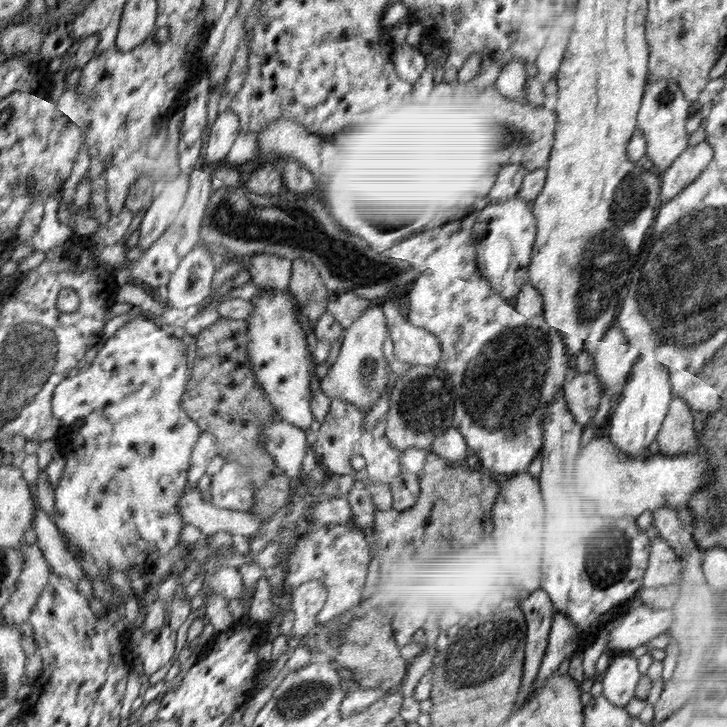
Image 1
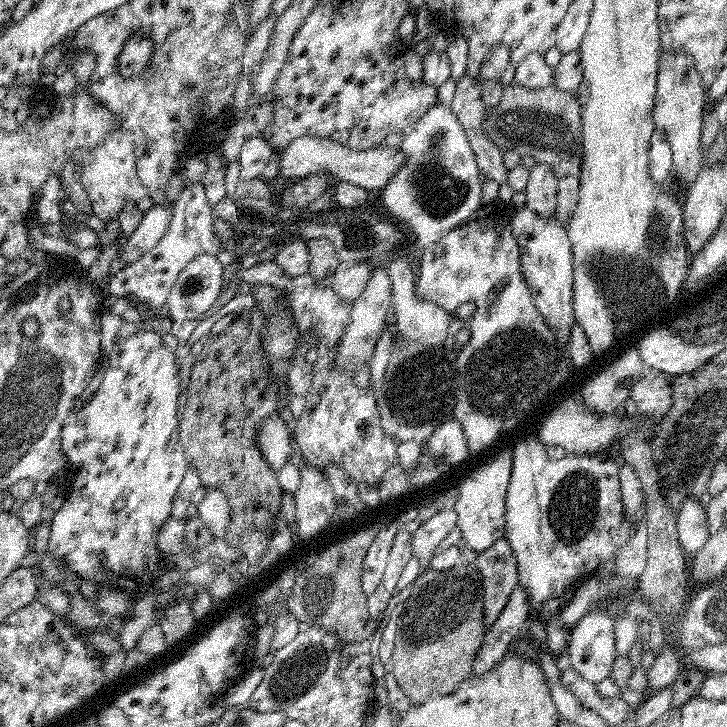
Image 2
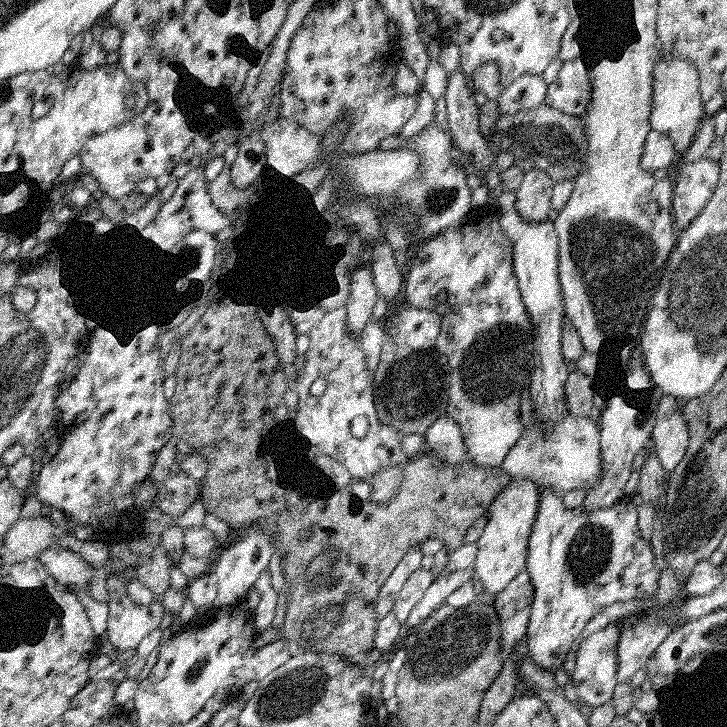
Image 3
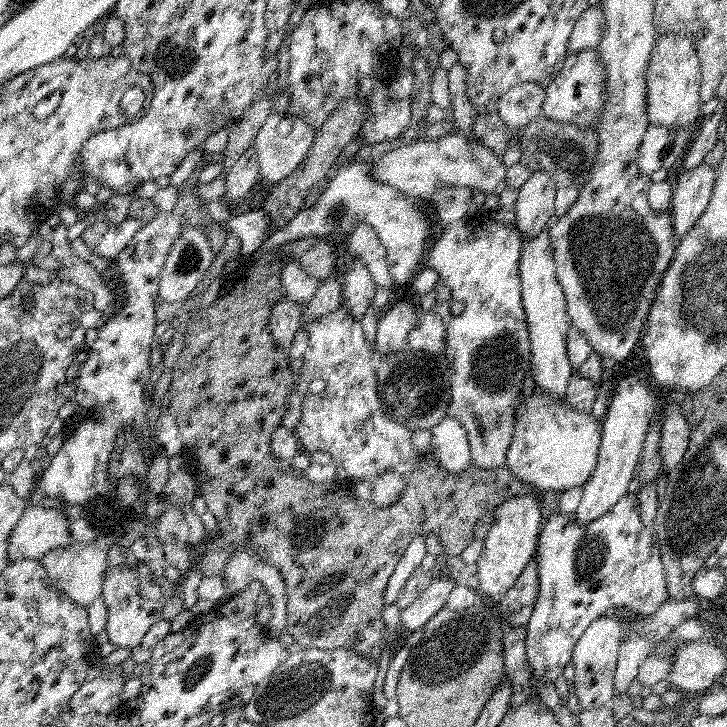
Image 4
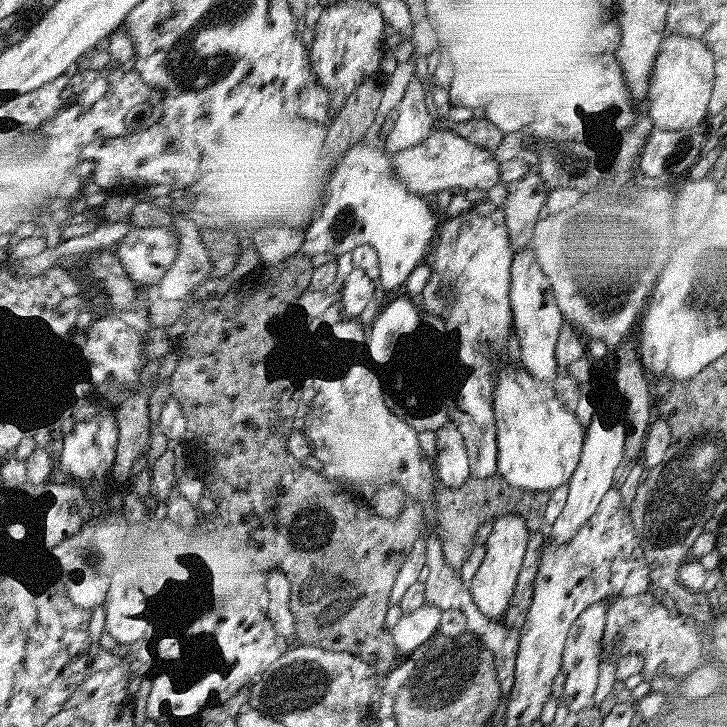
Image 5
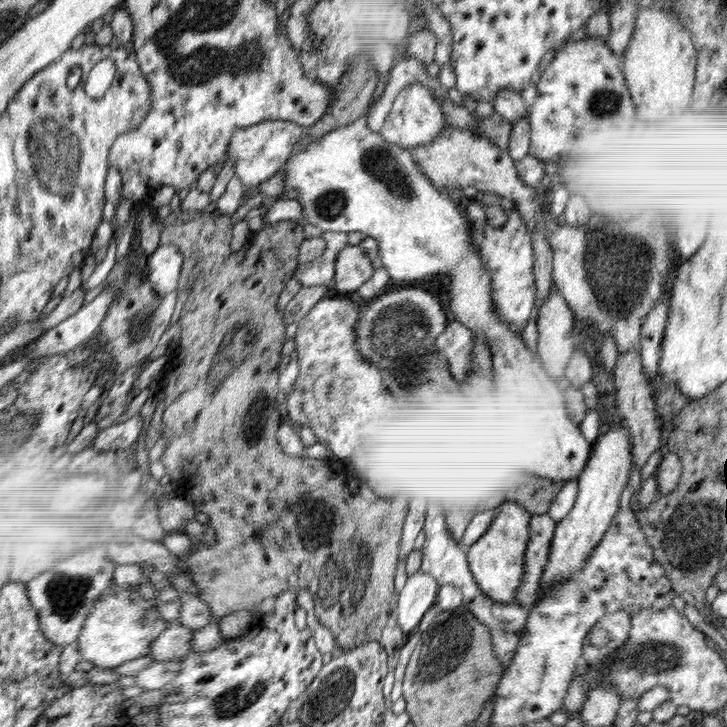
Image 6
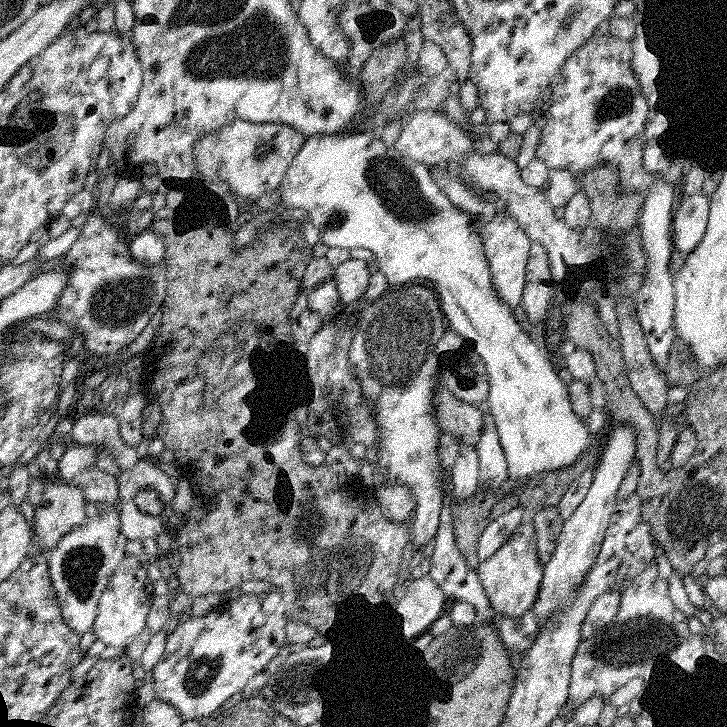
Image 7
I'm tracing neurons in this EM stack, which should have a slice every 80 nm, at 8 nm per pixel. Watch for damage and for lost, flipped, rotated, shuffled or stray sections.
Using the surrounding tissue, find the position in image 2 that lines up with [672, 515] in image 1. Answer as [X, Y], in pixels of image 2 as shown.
[641, 455]

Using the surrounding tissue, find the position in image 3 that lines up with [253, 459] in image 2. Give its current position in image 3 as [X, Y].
[243, 452]

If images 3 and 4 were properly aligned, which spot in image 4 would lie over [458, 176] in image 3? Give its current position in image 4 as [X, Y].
[458, 176]

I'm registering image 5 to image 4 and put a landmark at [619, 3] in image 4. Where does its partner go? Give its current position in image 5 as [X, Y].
[627, 17]

